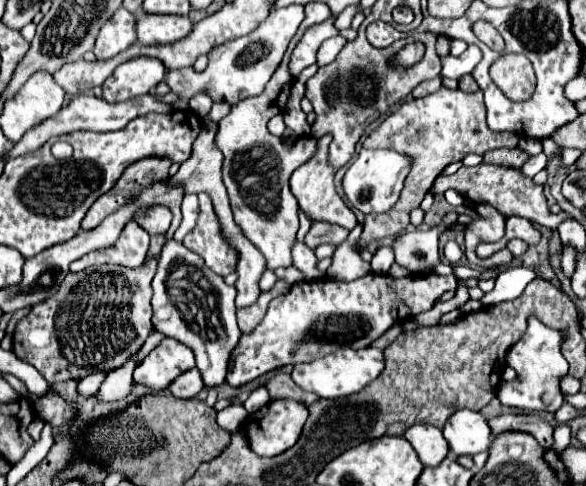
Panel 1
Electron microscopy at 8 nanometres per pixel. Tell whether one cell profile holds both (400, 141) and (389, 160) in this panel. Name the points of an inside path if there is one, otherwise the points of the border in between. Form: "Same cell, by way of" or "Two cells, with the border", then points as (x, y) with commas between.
Two cells, with the border (363, 148), (399, 151), (404, 155), (410, 155), (413, 159), (413, 167), (404, 183), (400, 199), (398, 199), (396, 205), (388, 213), (377, 214)

